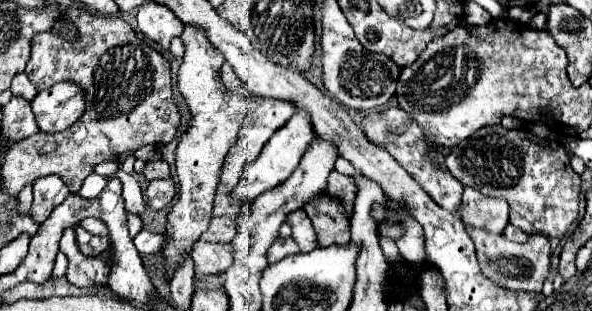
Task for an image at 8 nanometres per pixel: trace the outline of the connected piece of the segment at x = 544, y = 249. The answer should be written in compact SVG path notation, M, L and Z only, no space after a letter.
M464 226L464 228L476 246L478 264L486 278L494 280L494 284L506 290L534 292L534 294L542 292L542 284L550 272L550 256L552 256L552 246L546 236L532 234L526 244L514 244L506 240L502 234L494 236L482 228L472 228L472 226Z

